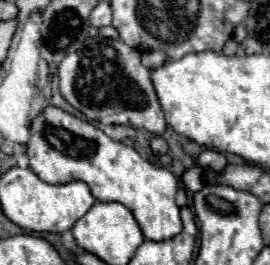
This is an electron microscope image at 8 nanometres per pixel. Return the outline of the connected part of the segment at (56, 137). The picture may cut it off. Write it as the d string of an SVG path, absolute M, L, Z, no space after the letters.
M45 106L45 110L41 114L37 114L31 122L31 138L27 142L27 156L29 156L29 168L45 182L49 184L65 184L67 180L83 180L87 182L87 186L91 188L91 194L101 200L101 202L121 202L123 206L127 206L143 236L147 240L169 240L171 236L177 236L181 232L181 218L179 218L179 208L175 204L175 194L177 194L177 178L165 170L165 168L157 168L151 162L143 160L135 148L125 146L121 142L111 140L101 128L97 128L95 124L73 116L57 106Z

